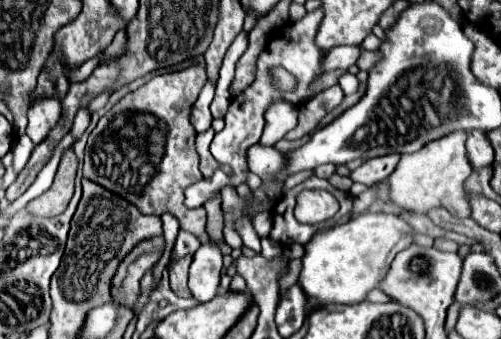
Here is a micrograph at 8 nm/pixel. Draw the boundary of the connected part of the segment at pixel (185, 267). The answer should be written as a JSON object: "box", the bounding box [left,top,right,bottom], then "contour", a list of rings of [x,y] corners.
{"box":[169,256,191,298],"contour":[[[185,256],[181,260],[177,260],[171,270],[169,270],[169,276],[171,276],[171,290],[181,296],[181,298],[191,298],[191,292],[189,292],[189,286],[187,286],[187,276],[189,276],[189,264],[191,264],[191,256]]]}

